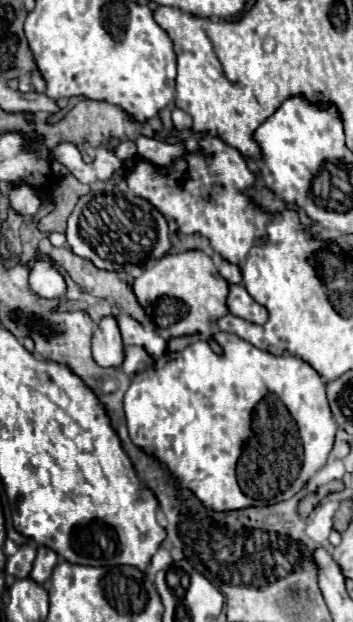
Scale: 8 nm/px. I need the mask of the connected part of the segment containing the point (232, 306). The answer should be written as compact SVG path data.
M241 284L229 286L227 308L229 308L229 312L231 312L233 316L243 318L243 320L247 320L247 322L253 322L253 324L265 324L265 322L267 322L265 306L257 304Z

